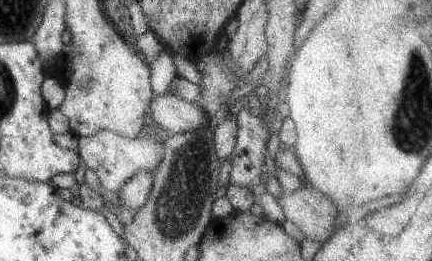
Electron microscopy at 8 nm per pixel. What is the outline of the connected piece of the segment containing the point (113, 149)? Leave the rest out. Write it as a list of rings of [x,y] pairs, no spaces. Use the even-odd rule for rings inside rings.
[[[155,123],[151,124],[151,128],[143,137],[135,137],[129,139],[128,137],[120,136],[115,132],[109,130],[99,130],[88,136],[79,136],[77,142],[78,157],[83,161],[87,168],[95,172],[99,179],[98,191],[102,194],[104,199],[107,197],[111,199],[111,193],[117,193],[119,188],[136,172],[136,171],[153,171],[154,167],[159,163],[162,156],[162,142],[158,141],[157,132],[159,127]]]

